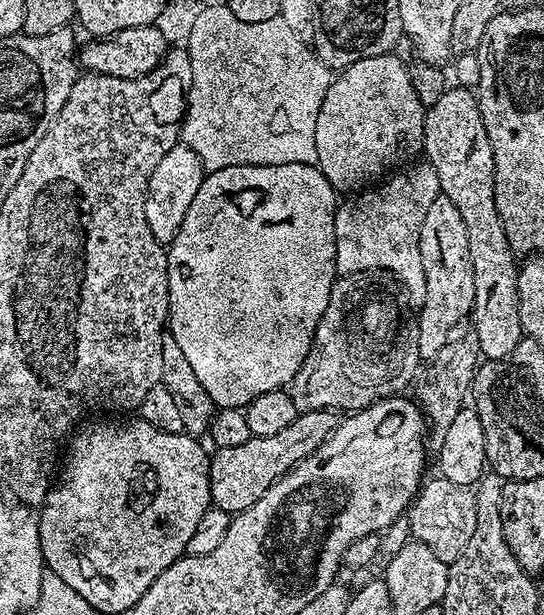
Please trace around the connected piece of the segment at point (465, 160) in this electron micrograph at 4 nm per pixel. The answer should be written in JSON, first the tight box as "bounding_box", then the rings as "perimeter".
{"bounding_box":[423,85,525,360],"perimeter":[[[458,85],[444,90],[443,96],[423,116],[423,150],[426,162],[437,173],[439,190],[461,213],[465,237],[469,237],[469,261],[473,261],[473,305],[470,330],[475,331],[484,360],[503,359],[525,338],[517,301],[520,264],[505,237],[501,217],[497,217],[493,149],[485,133],[474,90]]]}

